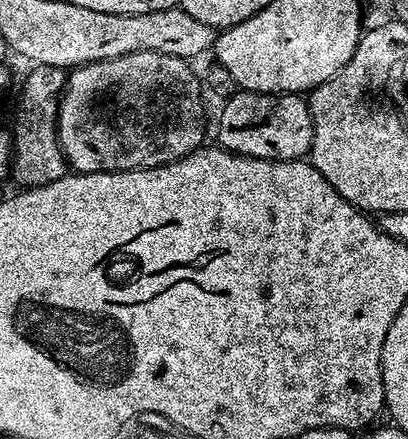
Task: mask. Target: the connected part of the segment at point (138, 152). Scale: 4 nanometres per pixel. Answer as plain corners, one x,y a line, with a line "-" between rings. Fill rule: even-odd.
143,50
142,52
123,54
119,58
107,58
103,62
84,64
72,69
68,73
69,81
66,82
65,88
63,84
63,91
60,93
57,105
57,144
61,147
64,163
73,172
126,172
127,170
139,170
140,168
158,168
164,164
181,160
187,154
196,152
198,148
206,143
205,104
201,101
202,81
199,76
199,81
197,81
197,76
193,73
193,67
194,65
190,61
178,56

